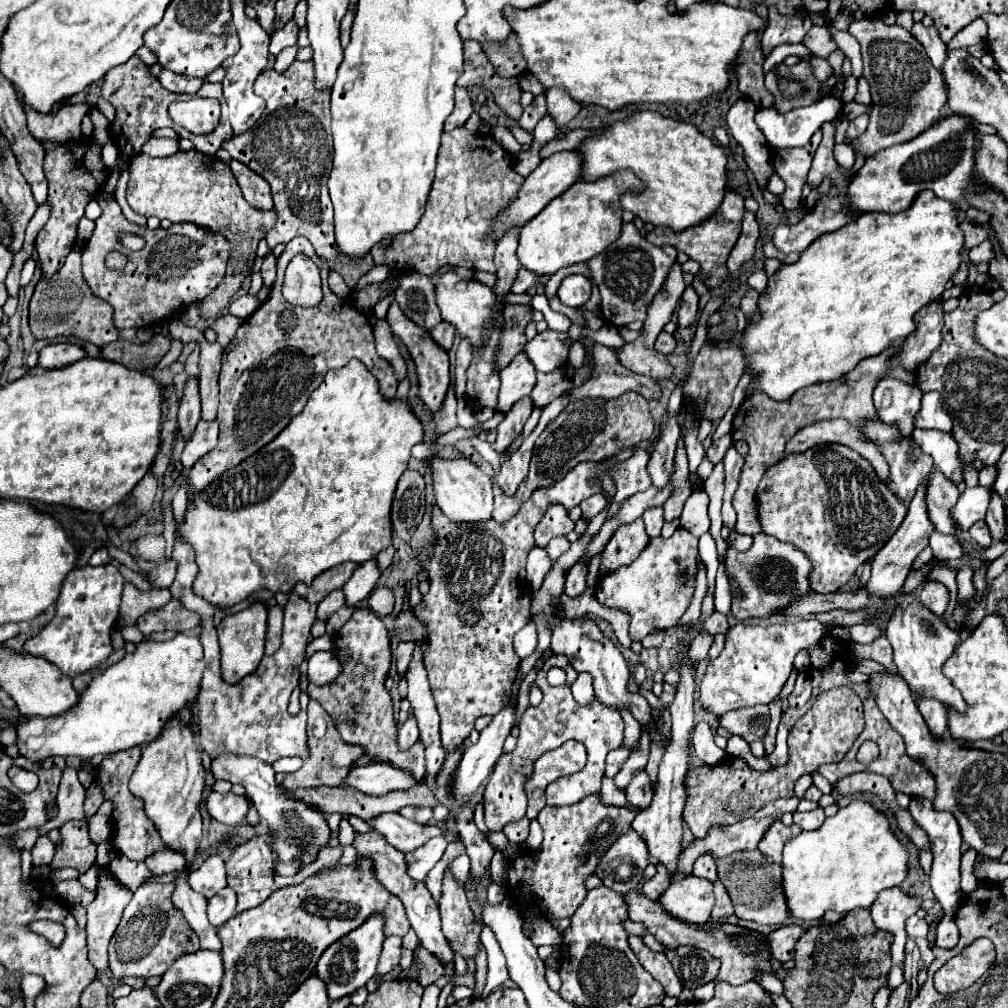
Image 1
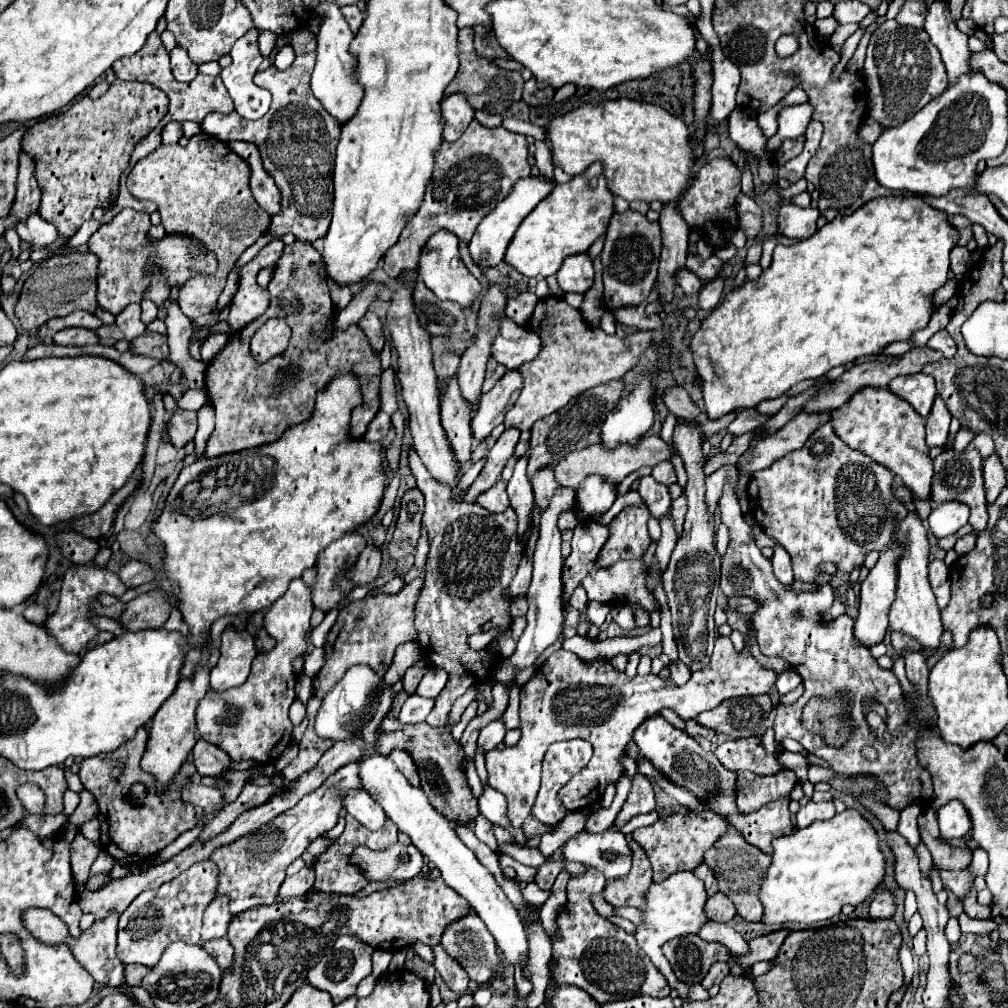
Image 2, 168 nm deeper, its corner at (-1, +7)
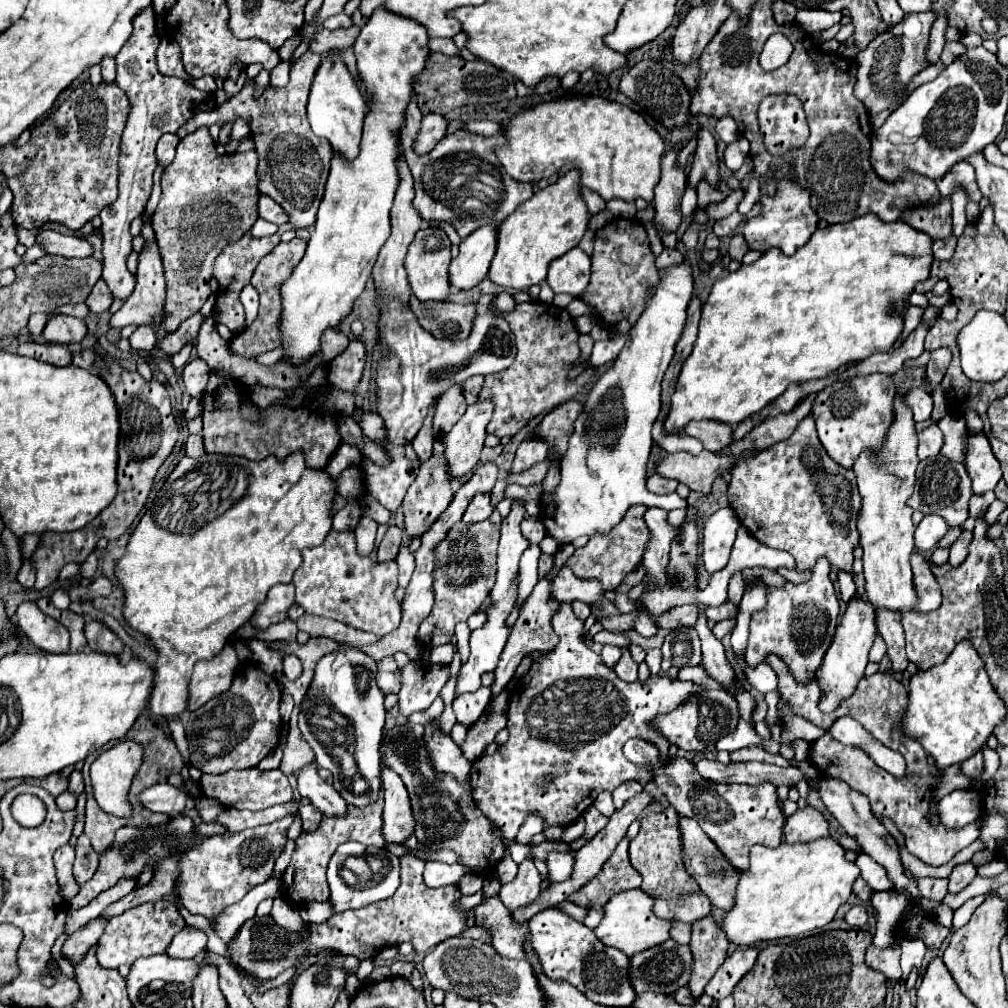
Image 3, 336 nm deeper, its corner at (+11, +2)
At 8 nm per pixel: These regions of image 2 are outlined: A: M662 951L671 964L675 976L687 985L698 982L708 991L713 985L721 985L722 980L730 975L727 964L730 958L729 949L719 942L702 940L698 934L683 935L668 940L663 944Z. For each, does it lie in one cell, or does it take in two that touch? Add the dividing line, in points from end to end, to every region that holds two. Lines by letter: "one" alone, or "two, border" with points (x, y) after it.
A: two, border (726, 962), (717, 961), (700, 982)

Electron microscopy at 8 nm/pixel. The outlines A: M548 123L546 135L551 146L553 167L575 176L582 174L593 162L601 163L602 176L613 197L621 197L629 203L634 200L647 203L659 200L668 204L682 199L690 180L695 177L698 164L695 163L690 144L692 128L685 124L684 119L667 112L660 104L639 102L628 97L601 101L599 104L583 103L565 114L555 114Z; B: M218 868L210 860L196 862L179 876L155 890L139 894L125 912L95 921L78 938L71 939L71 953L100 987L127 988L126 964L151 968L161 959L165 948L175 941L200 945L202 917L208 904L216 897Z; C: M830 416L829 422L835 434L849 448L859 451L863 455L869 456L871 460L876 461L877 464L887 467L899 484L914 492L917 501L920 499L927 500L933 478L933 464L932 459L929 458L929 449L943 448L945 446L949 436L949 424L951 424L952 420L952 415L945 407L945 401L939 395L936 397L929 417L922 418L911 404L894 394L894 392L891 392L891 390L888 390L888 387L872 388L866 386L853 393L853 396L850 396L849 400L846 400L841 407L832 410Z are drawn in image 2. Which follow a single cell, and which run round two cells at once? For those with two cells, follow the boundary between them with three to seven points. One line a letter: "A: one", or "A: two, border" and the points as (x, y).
A: one
B: two, border (118, 915), (115, 954), (125, 965)
C: two, border (926, 418), (924, 434), (925, 443), (929, 448)

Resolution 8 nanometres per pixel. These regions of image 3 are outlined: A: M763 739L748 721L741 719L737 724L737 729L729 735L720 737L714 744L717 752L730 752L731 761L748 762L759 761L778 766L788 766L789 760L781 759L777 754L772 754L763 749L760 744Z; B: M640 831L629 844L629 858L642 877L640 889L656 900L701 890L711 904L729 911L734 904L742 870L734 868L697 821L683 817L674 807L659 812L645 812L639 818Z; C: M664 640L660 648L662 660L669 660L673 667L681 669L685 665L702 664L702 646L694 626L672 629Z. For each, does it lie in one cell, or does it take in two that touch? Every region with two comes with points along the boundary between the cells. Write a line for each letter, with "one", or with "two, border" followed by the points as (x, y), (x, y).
A: two, border (759, 746), (751, 744), (733, 750), (730, 753)
B: two, border (682, 816), (679, 822), (681, 855), (686, 871), (700, 889)
C: one

